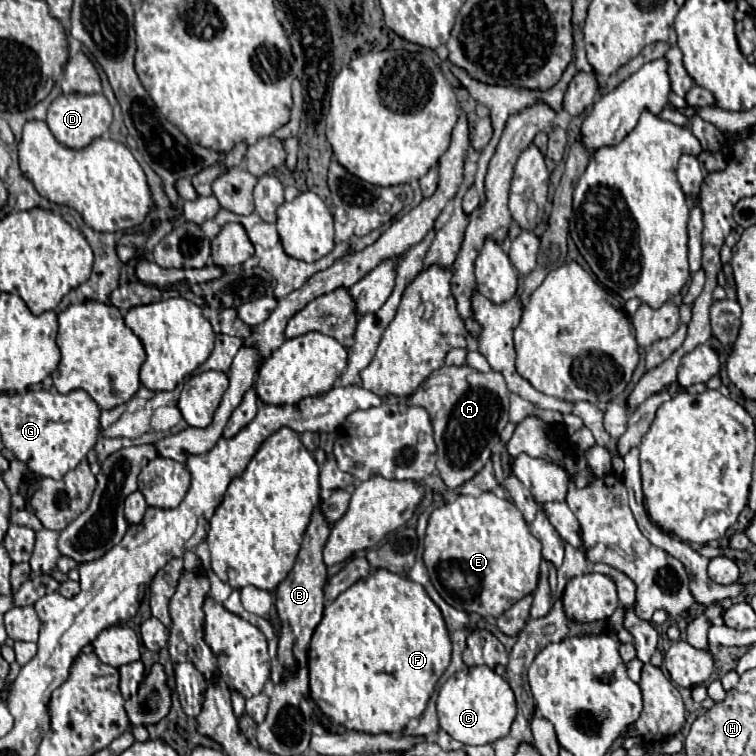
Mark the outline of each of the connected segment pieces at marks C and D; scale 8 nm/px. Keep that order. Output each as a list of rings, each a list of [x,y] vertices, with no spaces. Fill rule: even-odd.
[[[488,666],[464,668],[458,674],[450,676],[442,684],[436,704],[440,728],[464,746],[492,744],[498,738],[504,738],[510,732],[510,726],[516,718],[514,692],[510,690],[508,682]]]
[[[60,94],[48,108],[46,118],[48,128],[52,130],[54,138],[72,150],[86,148],[96,138],[102,138],[108,134],[108,128],[112,124],[112,106],[102,94],[90,94],[90,96],[78,96],[78,94]]]

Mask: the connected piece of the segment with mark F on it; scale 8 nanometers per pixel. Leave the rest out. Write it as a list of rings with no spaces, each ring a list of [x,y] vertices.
[[[374,570],[366,578],[358,580],[354,586],[350,586],[346,592],[342,592],[334,602],[326,604],[322,622],[316,626],[314,636],[310,640],[310,648],[308,648],[310,696],[318,704],[318,708],[322,710],[322,714],[326,718],[332,716],[336,722],[344,724],[346,730],[356,730],[356,732],[366,732],[366,734],[382,734],[382,732],[396,734],[396,732],[404,730],[408,720],[422,716],[422,712],[426,710],[426,702],[430,700],[430,694],[435,690],[434,684],[438,682],[438,678],[444,674],[444,670],[450,664],[450,654],[452,654],[452,646],[450,646],[450,636],[446,634],[446,624],[442,622],[440,608],[430,600],[426,590],[420,584],[412,582],[410,578],[406,578],[406,576],[394,574],[390,570]]]

